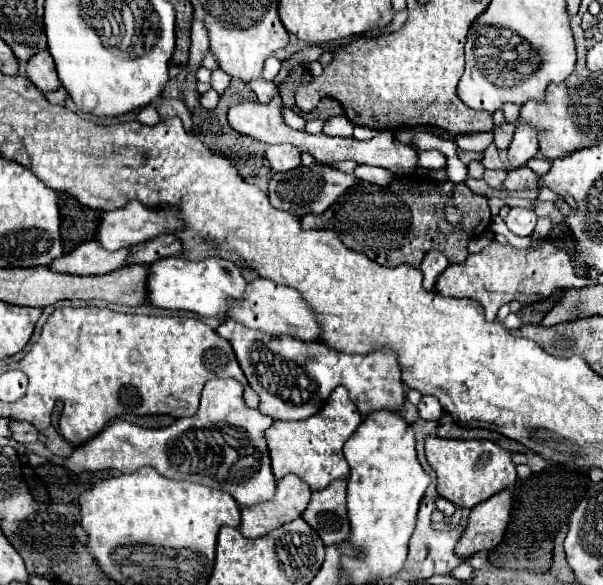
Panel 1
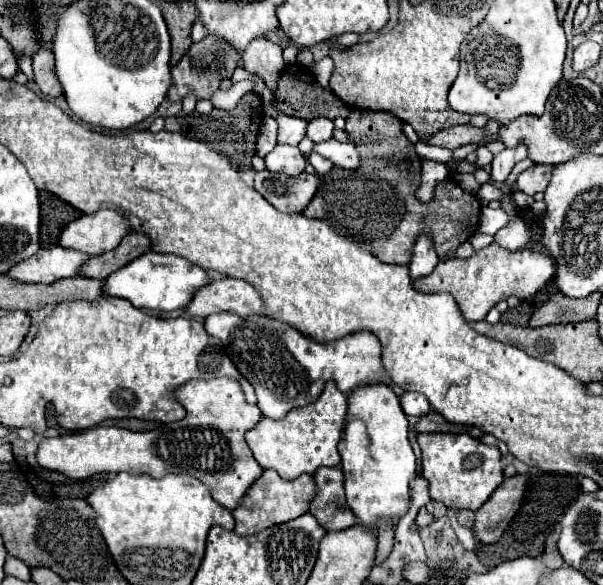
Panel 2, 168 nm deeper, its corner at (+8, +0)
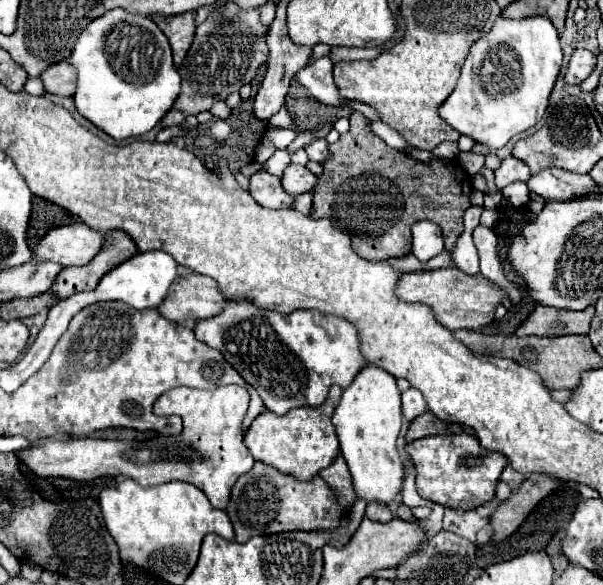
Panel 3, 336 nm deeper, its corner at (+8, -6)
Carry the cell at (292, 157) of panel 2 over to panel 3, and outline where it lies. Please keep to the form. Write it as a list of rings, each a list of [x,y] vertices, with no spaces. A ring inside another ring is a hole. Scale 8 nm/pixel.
[[[289,165],[287,169],[285,169],[285,175],[283,175],[283,179],[281,179],[281,183],[283,183],[283,189],[289,193],[289,195],[293,195],[293,197],[297,197],[297,195],[301,195],[301,193],[313,193],[315,191],[315,187],[317,187],[317,175],[313,175],[307,167],[303,167],[303,165]]]

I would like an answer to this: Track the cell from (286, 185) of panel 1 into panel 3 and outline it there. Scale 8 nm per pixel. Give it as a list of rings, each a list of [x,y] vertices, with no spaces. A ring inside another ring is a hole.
[[[265,169],[257,171],[249,181],[249,193],[259,201],[259,205],[267,209],[287,209],[293,205],[293,197],[283,191],[279,177]]]

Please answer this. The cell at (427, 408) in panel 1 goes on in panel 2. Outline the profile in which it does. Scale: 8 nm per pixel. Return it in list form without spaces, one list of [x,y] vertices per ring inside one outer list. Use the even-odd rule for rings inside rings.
[[[407,391],[399,401],[401,401],[401,407],[403,407],[405,415],[423,417],[423,415],[431,409],[427,397],[423,397],[423,395],[419,395],[419,393],[413,393],[413,391]]]

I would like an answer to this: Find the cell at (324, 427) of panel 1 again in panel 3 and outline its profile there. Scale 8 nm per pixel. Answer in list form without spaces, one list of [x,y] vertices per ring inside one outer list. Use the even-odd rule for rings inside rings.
[[[333,385],[329,389],[329,397],[319,407],[297,407],[297,409],[287,411],[285,415],[275,415],[267,409],[261,411],[253,419],[253,423],[245,435],[245,445],[249,447],[251,455],[257,461],[273,465],[275,469],[279,469],[287,475],[295,475],[297,479],[309,481],[321,469],[329,467],[329,463],[339,453],[339,441],[337,441],[331,417],[333,417],[335,407],[341,401],[341,393],[343,393],[343,389]]]

